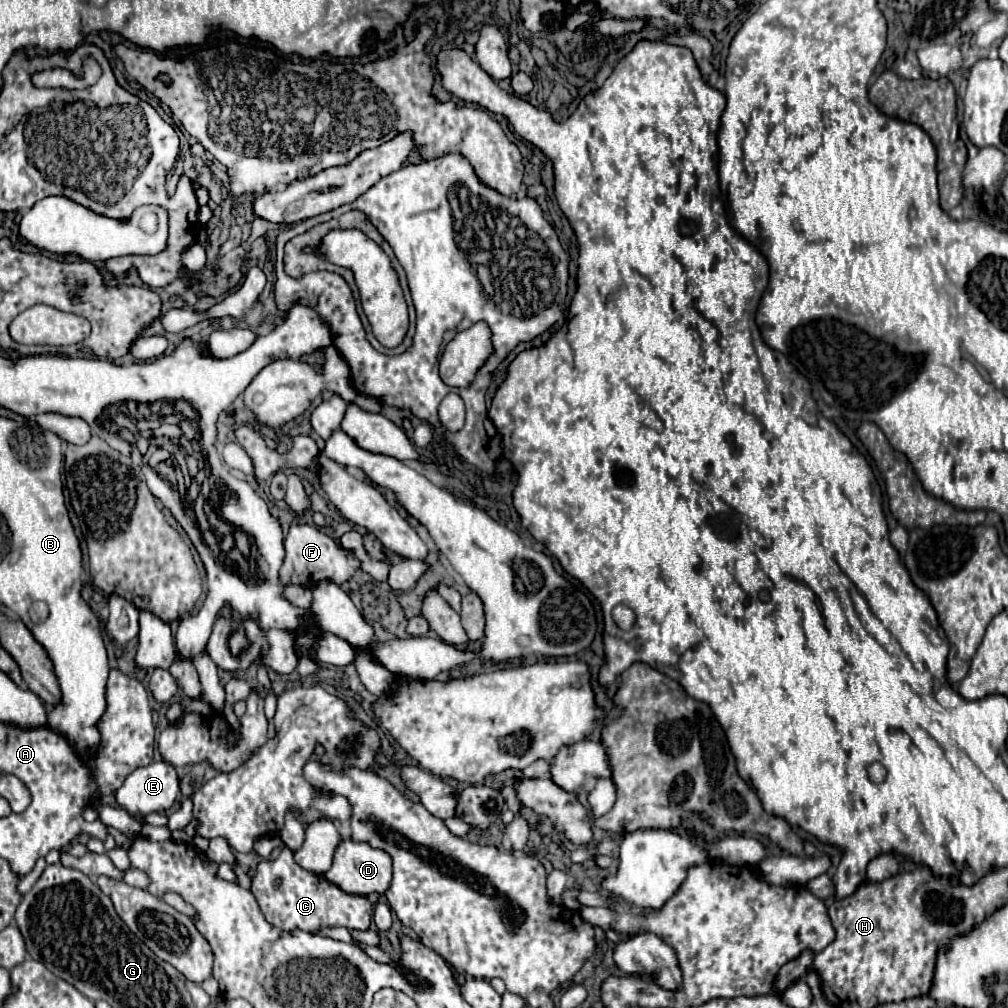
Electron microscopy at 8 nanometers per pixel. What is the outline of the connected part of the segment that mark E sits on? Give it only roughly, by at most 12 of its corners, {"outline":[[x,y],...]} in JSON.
{"outline":[[172,764],[136,768],[116,790],[130,816],[166,812],[180,794]]}

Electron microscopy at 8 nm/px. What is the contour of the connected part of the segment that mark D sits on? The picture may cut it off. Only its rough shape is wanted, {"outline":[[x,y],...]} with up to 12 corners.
{"outline":[[344,838],[324,876],[348,894],[384,894],[392,858]]}

